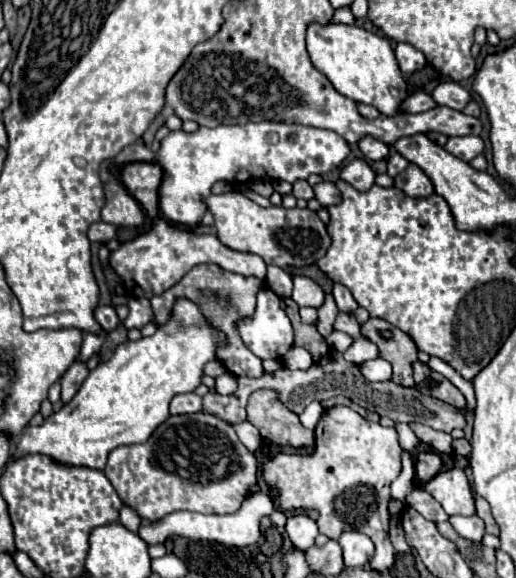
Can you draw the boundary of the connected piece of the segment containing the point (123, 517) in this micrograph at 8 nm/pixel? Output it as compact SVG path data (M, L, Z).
M121 506L121 512L119 512L119 520L123 522L123 526L127 526L129 530L137 532L139 526L141 526L141 518L137 518L137 512L131 508L131 506Z

